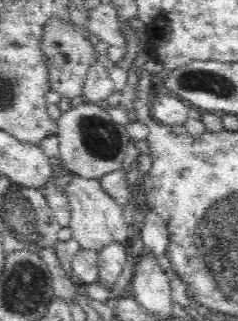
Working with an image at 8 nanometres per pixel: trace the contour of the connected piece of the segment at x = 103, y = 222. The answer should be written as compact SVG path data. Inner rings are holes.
M76 174L71 175L66 195L71 206L72 238L83 249L99 252L109 243L122 243L127 241L127 223L124 220L124 208L109 196L98 179L89 179Z

